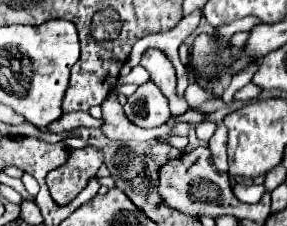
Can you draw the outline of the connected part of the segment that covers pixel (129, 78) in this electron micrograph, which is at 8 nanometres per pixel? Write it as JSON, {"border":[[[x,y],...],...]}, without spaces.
{"border":[[[134,67],[124,79],[118,81],[118,85],[124,85],[124,83],[136,83],[136,85],[142,85],[142,83],[146,83],[148,79],[150,79],[150,75],[148,75],[148,71],[146,71],[144,67]]]}

